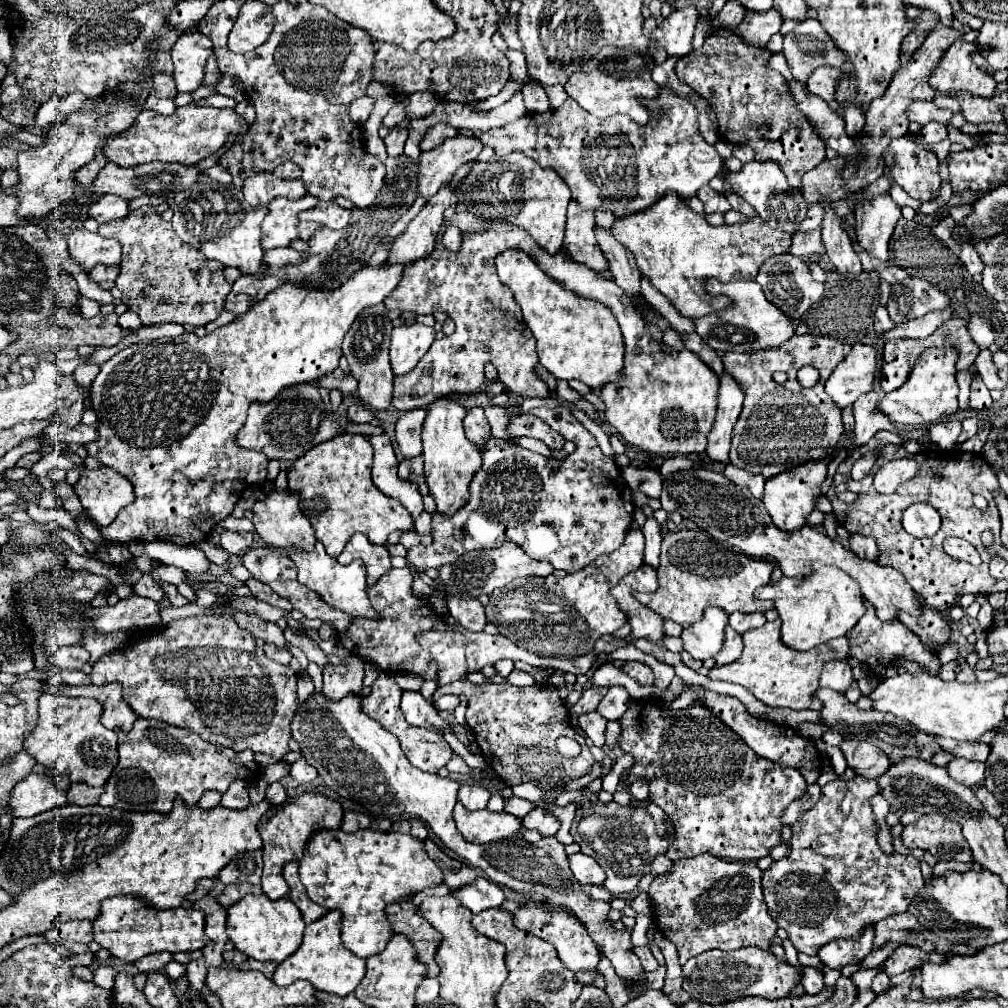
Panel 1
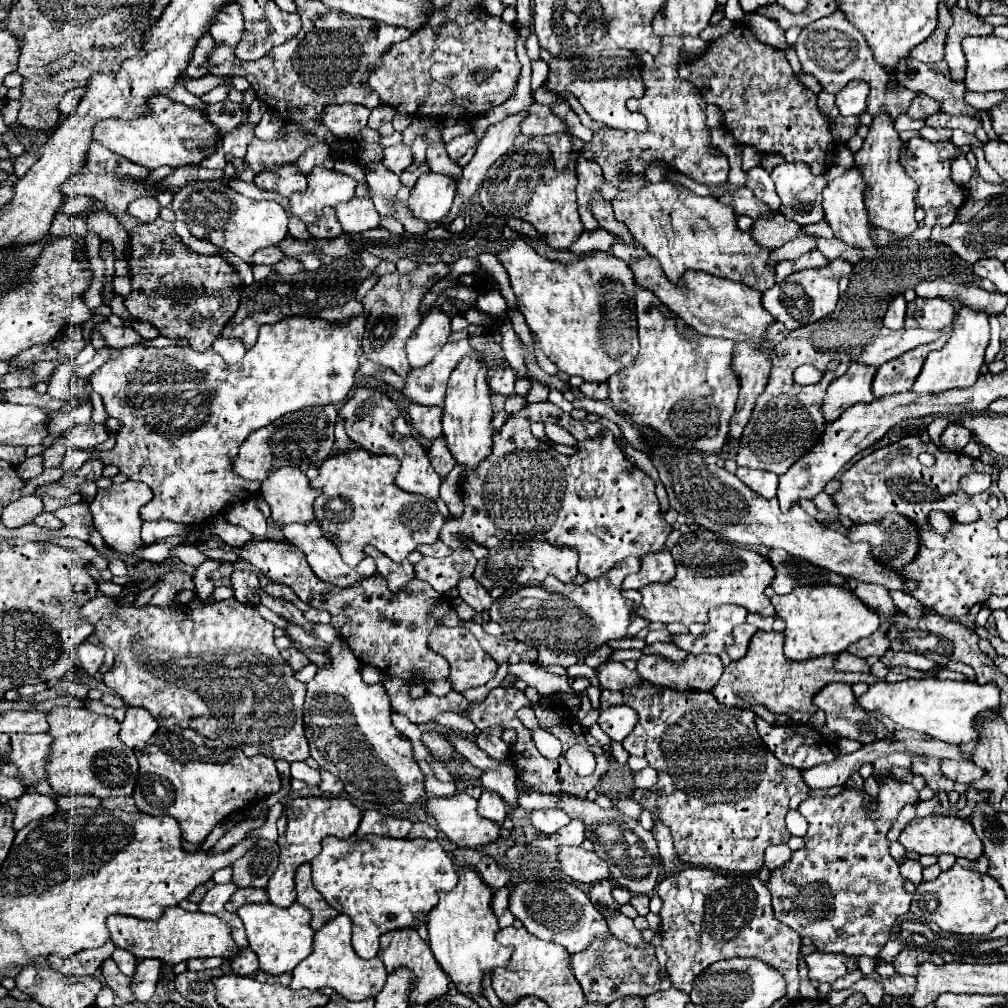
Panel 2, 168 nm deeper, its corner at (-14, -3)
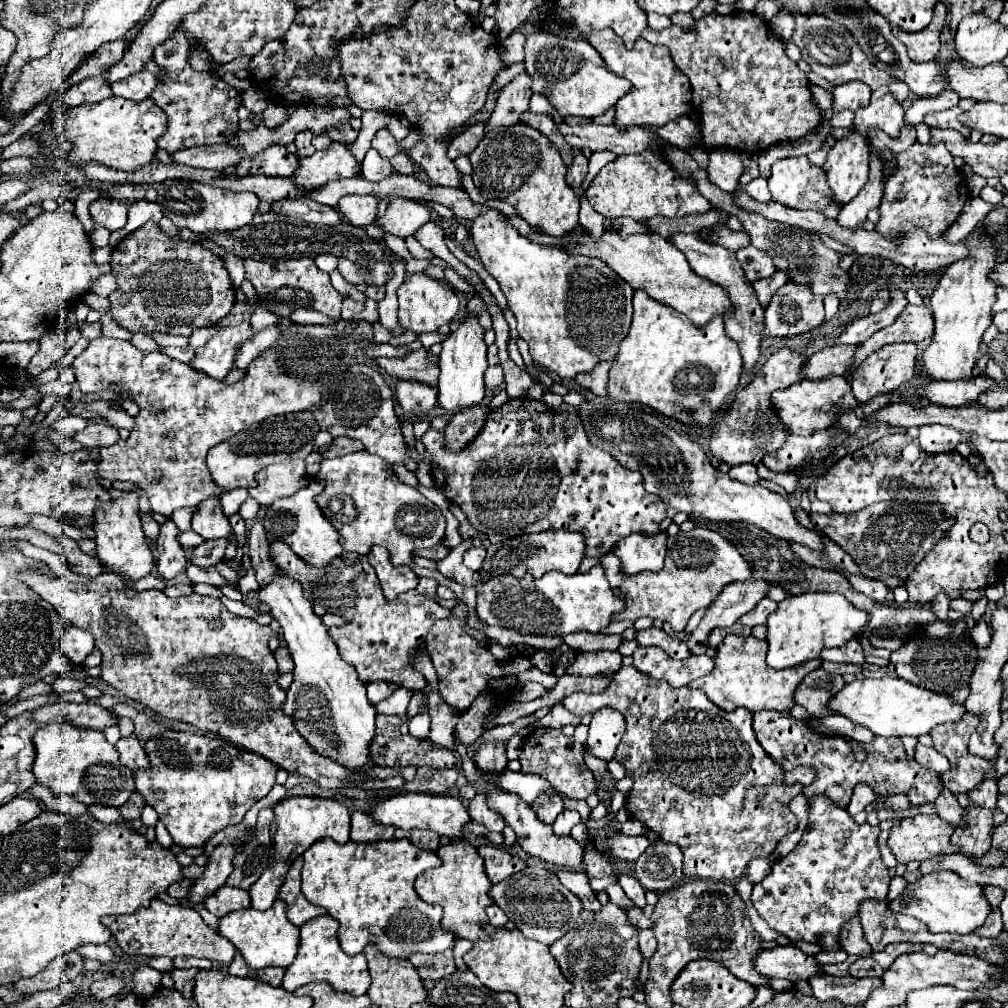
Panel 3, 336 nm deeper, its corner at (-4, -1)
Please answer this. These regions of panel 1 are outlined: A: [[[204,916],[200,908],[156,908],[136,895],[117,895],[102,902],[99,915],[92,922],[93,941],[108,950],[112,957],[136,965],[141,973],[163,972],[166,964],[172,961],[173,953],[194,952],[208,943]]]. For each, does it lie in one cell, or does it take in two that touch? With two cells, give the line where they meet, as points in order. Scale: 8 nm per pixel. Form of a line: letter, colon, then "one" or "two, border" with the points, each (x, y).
A: two, border (171, 954), (167, 951), (146, 954), (132, 964)

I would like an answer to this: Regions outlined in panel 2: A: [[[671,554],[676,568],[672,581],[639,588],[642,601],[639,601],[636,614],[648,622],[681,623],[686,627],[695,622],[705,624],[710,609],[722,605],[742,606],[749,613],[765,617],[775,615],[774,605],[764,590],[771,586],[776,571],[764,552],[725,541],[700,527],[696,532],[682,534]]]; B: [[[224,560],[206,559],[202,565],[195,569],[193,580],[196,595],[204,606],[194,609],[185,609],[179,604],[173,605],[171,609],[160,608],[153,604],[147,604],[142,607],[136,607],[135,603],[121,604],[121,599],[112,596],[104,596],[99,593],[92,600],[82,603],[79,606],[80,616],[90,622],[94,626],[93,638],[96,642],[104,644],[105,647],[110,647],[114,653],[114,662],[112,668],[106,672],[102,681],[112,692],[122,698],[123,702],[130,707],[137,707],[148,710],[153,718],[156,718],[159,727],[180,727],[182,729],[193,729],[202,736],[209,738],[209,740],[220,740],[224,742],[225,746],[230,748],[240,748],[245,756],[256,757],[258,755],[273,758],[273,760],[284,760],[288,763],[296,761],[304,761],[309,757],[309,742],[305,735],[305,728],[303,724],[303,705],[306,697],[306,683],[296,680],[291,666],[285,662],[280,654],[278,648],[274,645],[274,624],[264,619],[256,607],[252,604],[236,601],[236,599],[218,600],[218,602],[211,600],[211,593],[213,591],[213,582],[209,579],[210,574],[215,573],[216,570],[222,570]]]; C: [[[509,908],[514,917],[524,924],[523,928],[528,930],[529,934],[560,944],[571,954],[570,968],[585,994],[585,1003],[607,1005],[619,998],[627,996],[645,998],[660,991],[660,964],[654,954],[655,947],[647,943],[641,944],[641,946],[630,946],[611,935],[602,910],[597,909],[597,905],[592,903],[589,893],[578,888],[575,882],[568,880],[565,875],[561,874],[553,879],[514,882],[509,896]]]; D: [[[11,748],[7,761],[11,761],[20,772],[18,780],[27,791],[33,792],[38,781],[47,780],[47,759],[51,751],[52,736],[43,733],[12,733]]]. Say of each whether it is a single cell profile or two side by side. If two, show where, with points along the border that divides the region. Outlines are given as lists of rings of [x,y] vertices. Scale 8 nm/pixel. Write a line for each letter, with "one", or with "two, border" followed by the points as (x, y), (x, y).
A: one
B: one
C: two, border (611, 935), (602, 939), (598, 936), (584, 949), (571, 955)
D: one

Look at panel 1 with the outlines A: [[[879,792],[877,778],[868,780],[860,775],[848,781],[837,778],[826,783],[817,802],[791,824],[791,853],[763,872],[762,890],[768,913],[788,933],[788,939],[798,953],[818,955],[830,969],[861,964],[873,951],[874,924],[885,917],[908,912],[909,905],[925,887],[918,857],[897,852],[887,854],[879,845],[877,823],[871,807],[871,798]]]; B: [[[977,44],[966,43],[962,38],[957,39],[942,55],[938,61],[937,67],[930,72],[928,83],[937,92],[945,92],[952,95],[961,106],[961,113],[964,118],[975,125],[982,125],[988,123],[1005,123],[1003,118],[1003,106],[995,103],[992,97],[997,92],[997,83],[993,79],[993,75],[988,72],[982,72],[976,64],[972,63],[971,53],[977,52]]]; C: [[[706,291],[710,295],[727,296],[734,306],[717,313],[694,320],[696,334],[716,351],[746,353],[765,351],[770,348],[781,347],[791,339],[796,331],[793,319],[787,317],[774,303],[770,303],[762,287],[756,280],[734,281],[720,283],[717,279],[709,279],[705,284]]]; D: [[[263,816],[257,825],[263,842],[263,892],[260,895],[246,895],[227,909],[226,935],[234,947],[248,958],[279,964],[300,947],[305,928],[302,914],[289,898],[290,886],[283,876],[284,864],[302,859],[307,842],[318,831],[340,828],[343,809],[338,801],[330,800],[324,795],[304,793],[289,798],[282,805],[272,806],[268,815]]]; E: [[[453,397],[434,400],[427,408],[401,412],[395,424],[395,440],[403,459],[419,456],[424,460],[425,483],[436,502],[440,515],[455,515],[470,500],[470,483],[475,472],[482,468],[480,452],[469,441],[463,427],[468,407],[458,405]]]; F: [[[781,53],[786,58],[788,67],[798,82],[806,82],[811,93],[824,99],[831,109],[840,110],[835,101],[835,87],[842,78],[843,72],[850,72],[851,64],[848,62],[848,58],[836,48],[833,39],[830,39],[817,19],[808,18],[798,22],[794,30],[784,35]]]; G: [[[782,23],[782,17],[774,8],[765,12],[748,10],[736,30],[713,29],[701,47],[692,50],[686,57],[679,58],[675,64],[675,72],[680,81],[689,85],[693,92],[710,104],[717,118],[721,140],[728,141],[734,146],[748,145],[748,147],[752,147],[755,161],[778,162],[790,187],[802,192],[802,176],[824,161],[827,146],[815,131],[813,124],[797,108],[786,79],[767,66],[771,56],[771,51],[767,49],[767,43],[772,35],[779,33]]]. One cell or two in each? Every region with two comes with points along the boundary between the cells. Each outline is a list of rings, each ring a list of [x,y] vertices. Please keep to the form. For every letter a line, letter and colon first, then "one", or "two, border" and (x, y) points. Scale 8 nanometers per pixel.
A: two, border (873, 925), (867, 925), (857, 937), (840, 938), (827, 942), (817, 951), (817, 954)
B: two, border (952, 95), (960, 91), (963, 94), (990, 98)
C: one
D: two, border (263, 893), (272, 899), (288, 896)
E: two, border (427, 408), (422, 424), (421, 455)
F: two, border (843, 71), (829, 65), (819, 65), (808, 75), (806, 81)
G: two, border (735, 30), (749, 46), (766, 48)

